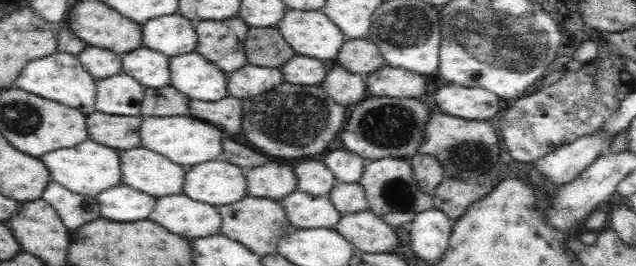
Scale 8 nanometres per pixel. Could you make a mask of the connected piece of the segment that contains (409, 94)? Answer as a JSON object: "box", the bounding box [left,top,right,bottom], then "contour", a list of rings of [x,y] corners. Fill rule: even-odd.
{"box":[366,67,426,99],"contour":[[[384,67],[366,76],[370,96],[419,99],[426,91],[426,76],[401,68]]]}

